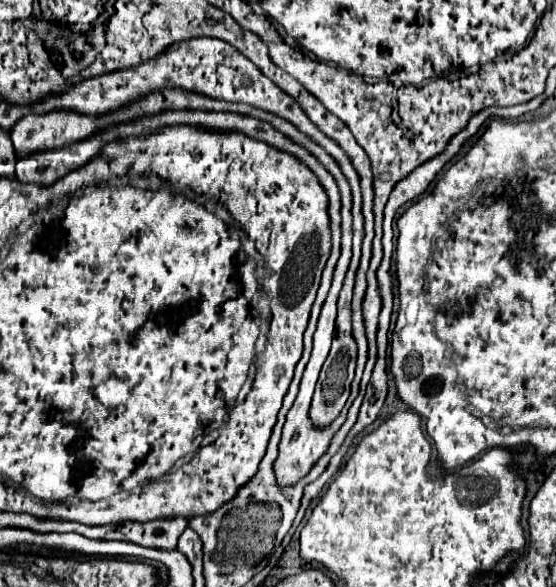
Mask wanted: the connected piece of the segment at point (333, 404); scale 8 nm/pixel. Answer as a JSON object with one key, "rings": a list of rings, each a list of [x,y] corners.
{"rings":[[[353,228],[353,258],[351,258],[351,266],[349,272],[345,276],[345,284],[343,290],[339,294],[339,302],[337,302],[337,326],[335,326],[335,336],[333,336],[333,346],[331,352],[323,364],[321,376],[317,380],[317,388],[313,394],[313,402],[311,402],[311,420],[315,420],[315,424],[325,426],[331,420],[337,418],[337,414],[341,412],[341,408],[345,406],[347,398],[349,398],[349,386],[353,382],[353,374],[355,374],[355,362],[357,362],[357,342],[351,334],[351,298],[353,298],[353,286],[355,286],[355,272],[359,268],[359,260],[361,260],[361,242],[365,236],[365,228]]]}

